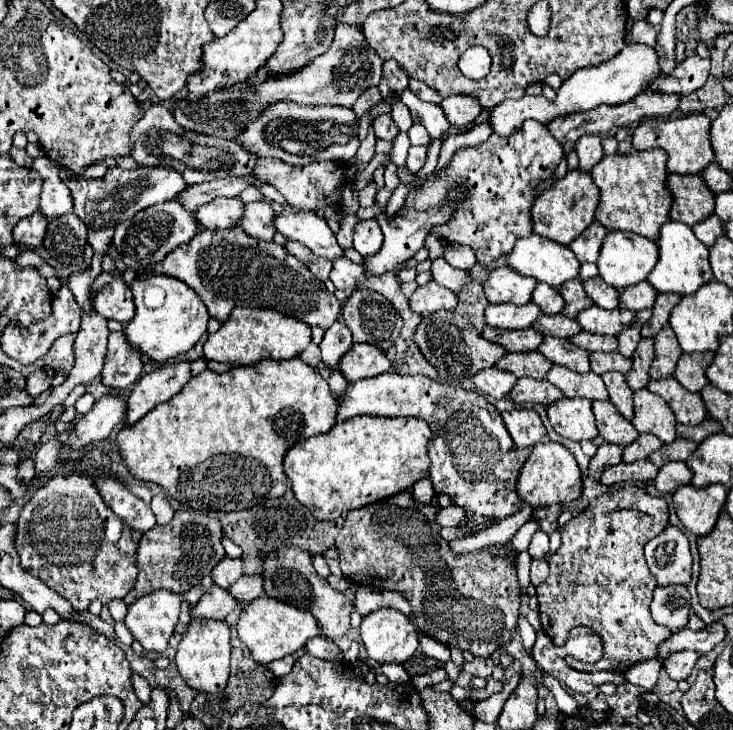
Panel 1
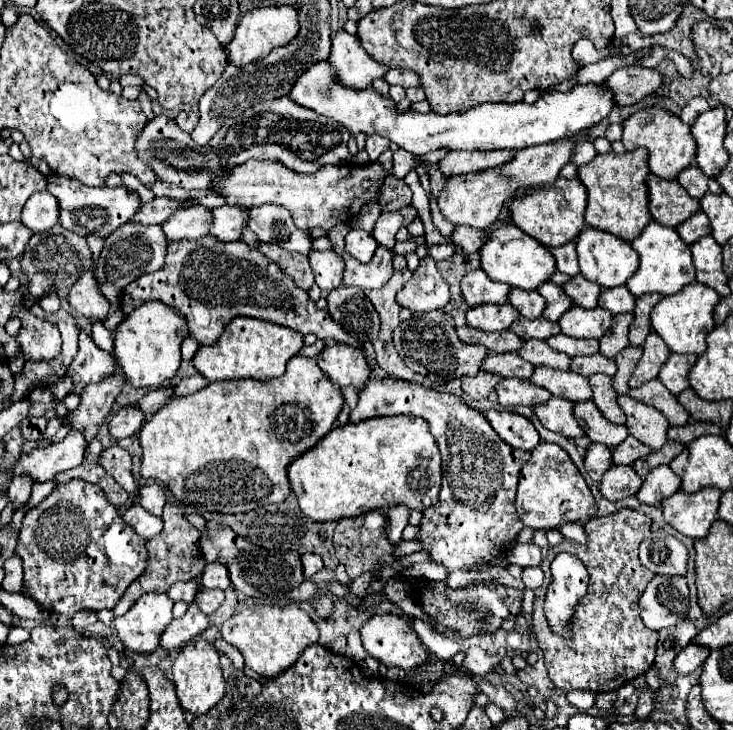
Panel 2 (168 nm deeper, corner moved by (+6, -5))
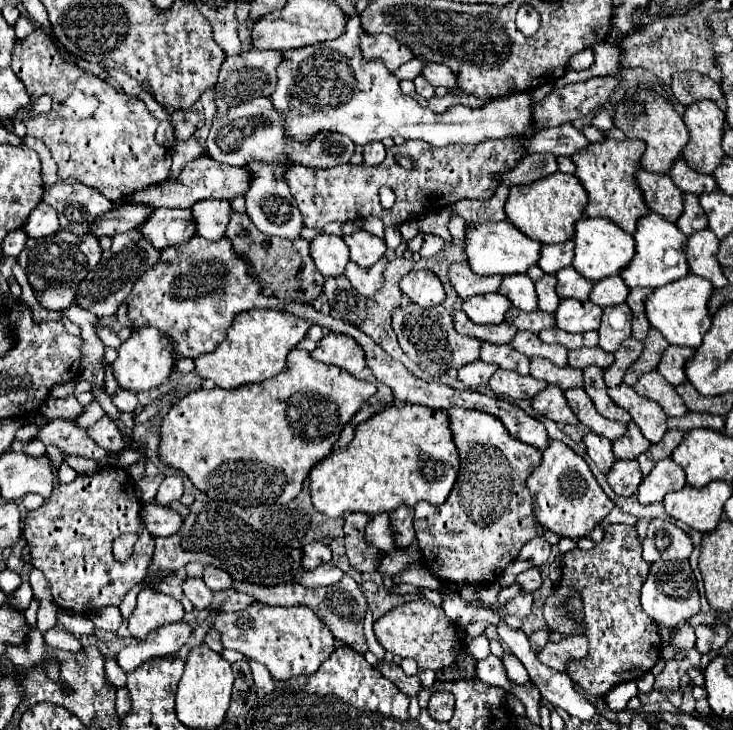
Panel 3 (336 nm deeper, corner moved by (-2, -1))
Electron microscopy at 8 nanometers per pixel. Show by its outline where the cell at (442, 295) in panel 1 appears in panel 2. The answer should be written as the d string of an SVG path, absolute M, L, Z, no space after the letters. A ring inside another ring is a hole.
M421 259L419 269L397 293L397 303L413 313L443 309L449 303L449 285L439 275L433 259Z

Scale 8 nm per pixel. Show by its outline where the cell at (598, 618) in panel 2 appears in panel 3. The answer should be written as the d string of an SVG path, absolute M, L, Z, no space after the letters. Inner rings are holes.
M609 525L605 537L591 551L573 549L563 555L563 577L553 587L553 595L543 605L547 627L553 633L583 633L589 639L589 655L569 663L567 675L585 693L605 697L615 685L635 681L647 673L661 657L661 637L653 619L641 609L639 591L647 579L649 563L641 557L641 541L631 525ZM579 591L583 599L583 621L567 617L563 603Z

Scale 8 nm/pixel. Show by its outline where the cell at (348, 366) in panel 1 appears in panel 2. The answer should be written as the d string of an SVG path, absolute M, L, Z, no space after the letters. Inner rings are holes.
M329 343L317 357L317 365L339 387L351 385L359 389L371 375L371 365L363 351L345 343Z

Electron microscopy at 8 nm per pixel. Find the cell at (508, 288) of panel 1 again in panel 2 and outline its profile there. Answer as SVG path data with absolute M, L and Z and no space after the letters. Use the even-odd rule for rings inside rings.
M477 269L463 277L461 291L463 291L463 297L469 307L477 307L477 305L485 305L485 303L503 305L503 303L507 303L507 293L511 291L511 285L491 281L491 279L487 279L487 273Z

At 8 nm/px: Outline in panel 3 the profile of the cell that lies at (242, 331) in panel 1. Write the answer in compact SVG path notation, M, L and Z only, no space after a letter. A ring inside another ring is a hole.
M251 309L237 315L227 331L225 341L213 351L195 359L195 371L203 379L211 379L221 389L235 389L249 383L259 383L281 373L285 357L307 335L309 323L279 309Z

